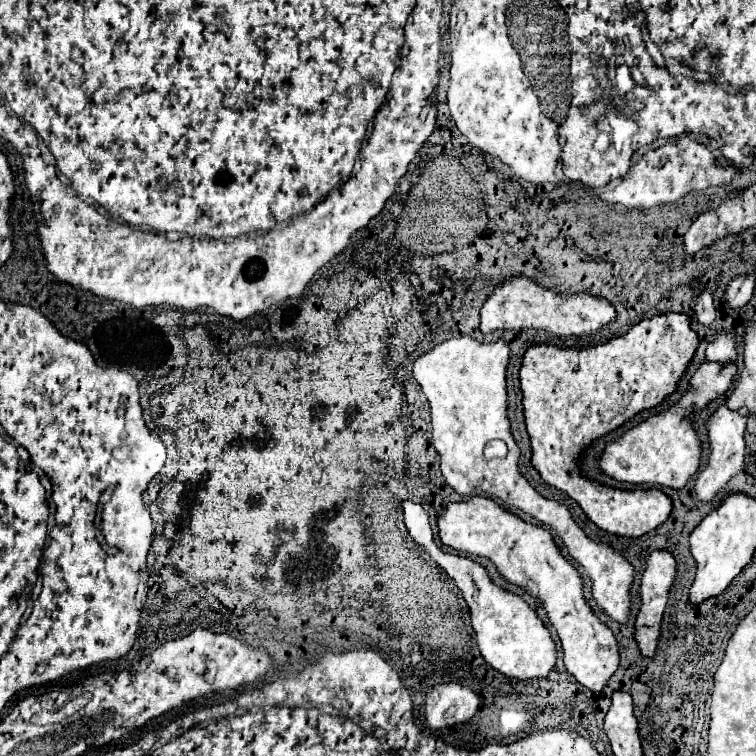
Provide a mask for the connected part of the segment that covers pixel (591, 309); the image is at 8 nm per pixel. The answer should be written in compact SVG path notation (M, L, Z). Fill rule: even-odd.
M514 276L498 284L486 302L480 308L480 330L482 334L490 334L496 330L522 330L522 328L542 328L558 336L578 336L592 334L600 330L604 324L616 318L614 306L604 300L584 292L564 294L552 288L540 286L536 280L528 276Z

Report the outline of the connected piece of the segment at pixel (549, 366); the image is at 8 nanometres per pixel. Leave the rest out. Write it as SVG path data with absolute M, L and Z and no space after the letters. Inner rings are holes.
M666 312L666 314L660 314L660 316L654 316L654 318L646 318L646 320L640 320L638 324L634 324L628 332L624 332L622 336L616 336L604 344L596 344L596 346L582 346L582 348L560 348L560 346L552 346L552 344L530 344L528 350L524 352L524 358L522 358L522 368L520 368L520 390L522 390L522 404L524 404L524 422L526 422L526 430L528 430L528 436L530 436L530 444L532 444L532 466L538 470L538 474L542 476L542 480L562 492L566 492L572 500L578 502L578 506L584 510L584 514L604 532L610 532L610 534L616 534L616 536L626 536L626 538L638 538L650 530L654 530L656 526L660 526L672 512L672 500L660 492L660 490L616 490L616 488L608 488L608 486L602 486L594 480L588 480L584 478L580 472L578 472L578 454L582 448L586 448L594 438L600 438L616 428L620 428L626 420L630 420L632 416L636 416L640 410L646 410L646 408L652 408L656 404L660 404L668 394L672 394L676 390L676 384L678 380L682 378L684 370L688 368L694 352L698 348L698 336L696 332L690 328L690 318L686 314L676 314L676 312Z

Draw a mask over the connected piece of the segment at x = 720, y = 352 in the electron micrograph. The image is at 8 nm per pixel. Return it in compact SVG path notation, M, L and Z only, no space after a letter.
M716 334L706 348L706 358L712 362L728 364L736 360L736 342L732 334Z

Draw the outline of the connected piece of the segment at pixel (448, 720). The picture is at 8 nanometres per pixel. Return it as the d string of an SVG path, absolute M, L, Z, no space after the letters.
M446 682L428 688L424 718L428 728L444 730L454 724L468 722L478 708L480 698L472 688L460 682Z

